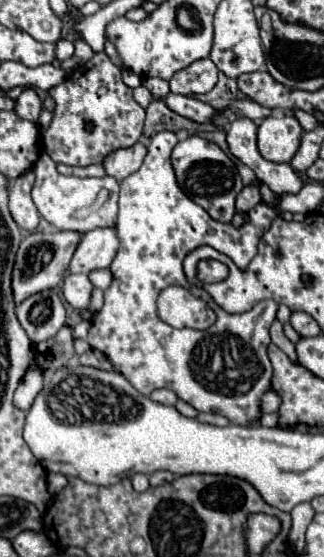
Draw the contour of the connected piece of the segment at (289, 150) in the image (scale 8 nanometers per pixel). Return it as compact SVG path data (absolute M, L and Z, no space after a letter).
M268 117L258 127L258 151L274 163L290 163L298 151L302 127L296 117Z

